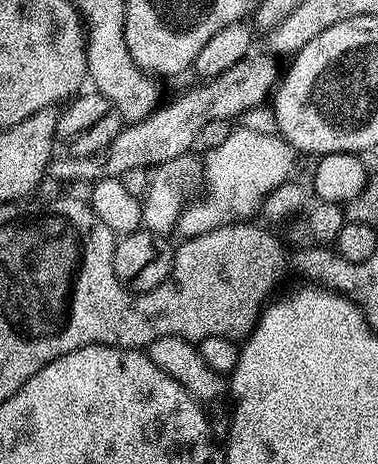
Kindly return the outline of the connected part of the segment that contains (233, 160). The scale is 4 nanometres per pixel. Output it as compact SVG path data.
M240 126L232 129L222 145L206 151L202 163L205 194L184 207L176 231L189 239L223 225L252 219L262 209L268 194L292 179L295 158L296 149L276 133L255 132Z

